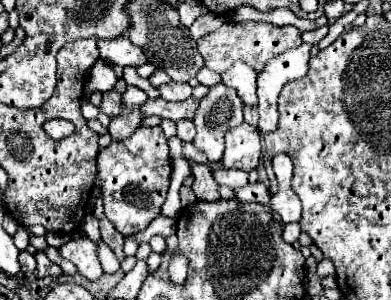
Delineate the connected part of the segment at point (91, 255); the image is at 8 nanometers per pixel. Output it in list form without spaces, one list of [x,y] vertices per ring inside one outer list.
[[[88,237],[68,241],[68,243],[60,245],[58,251],[64,259],[68,259],[76,265],[80,275],[84,275],[90,281],[98,279],[104,273],[102,265],[100,265],[100,259],[98,259],[98,245],[92,243]]]

